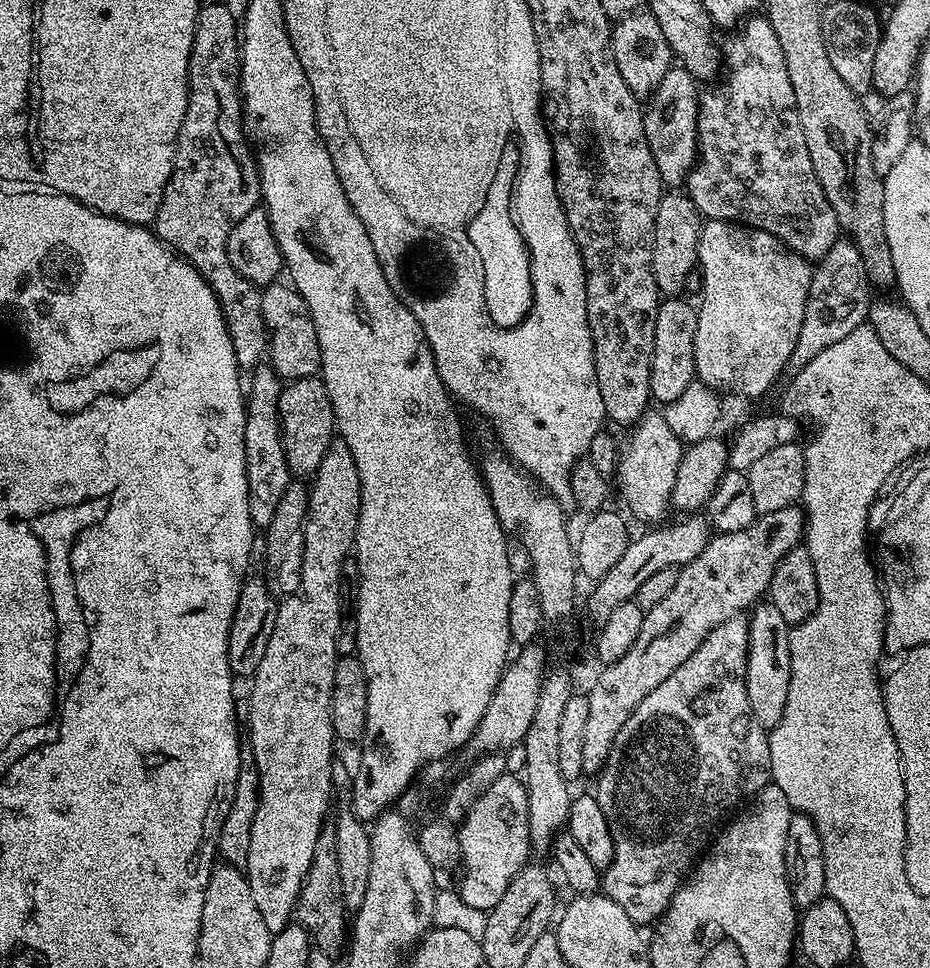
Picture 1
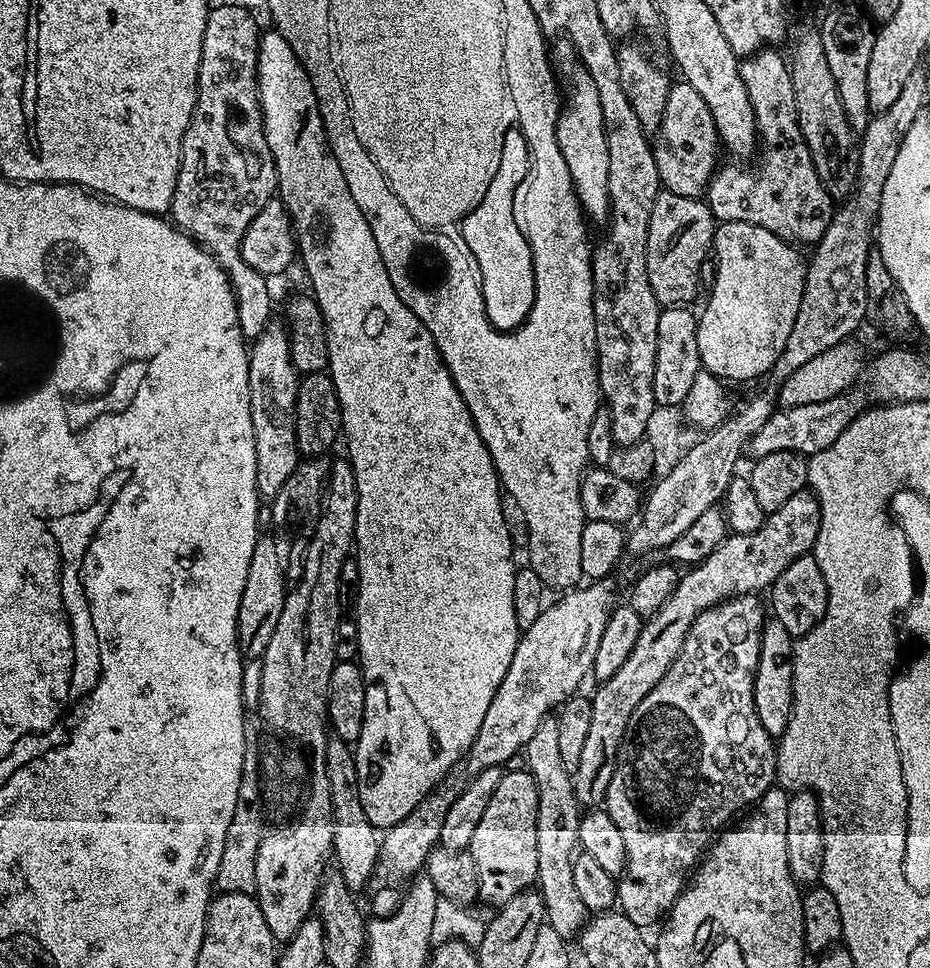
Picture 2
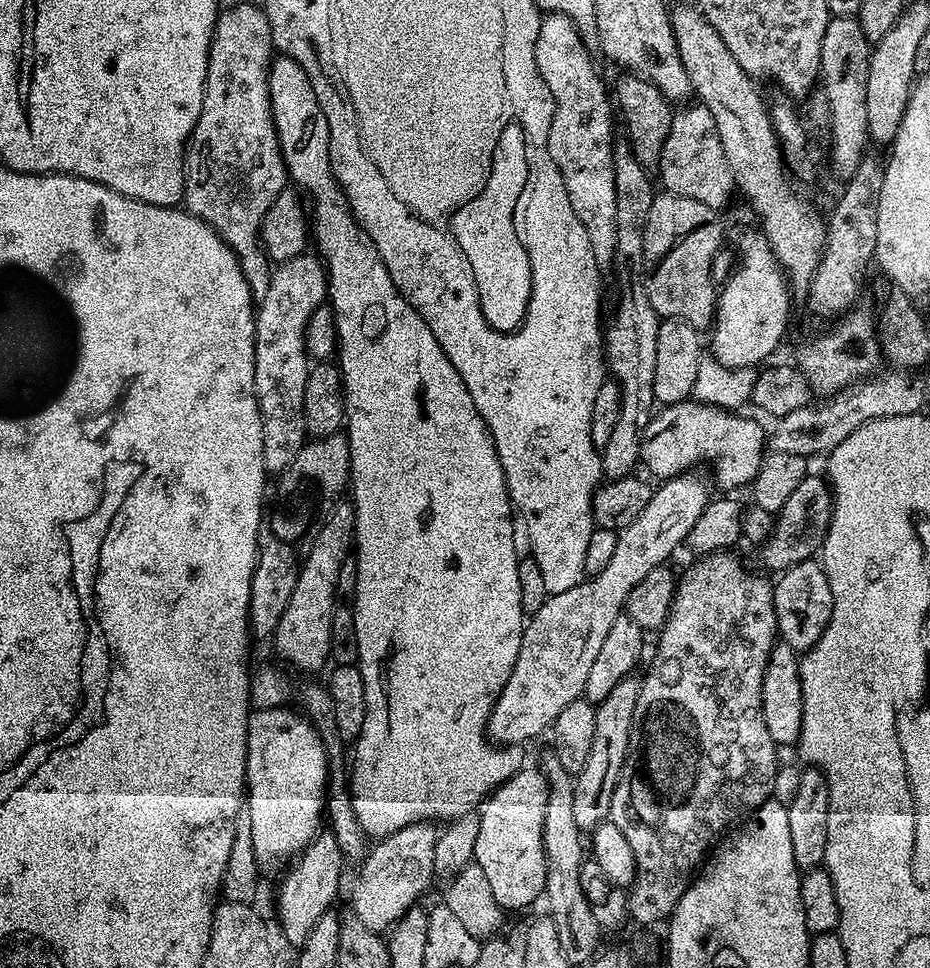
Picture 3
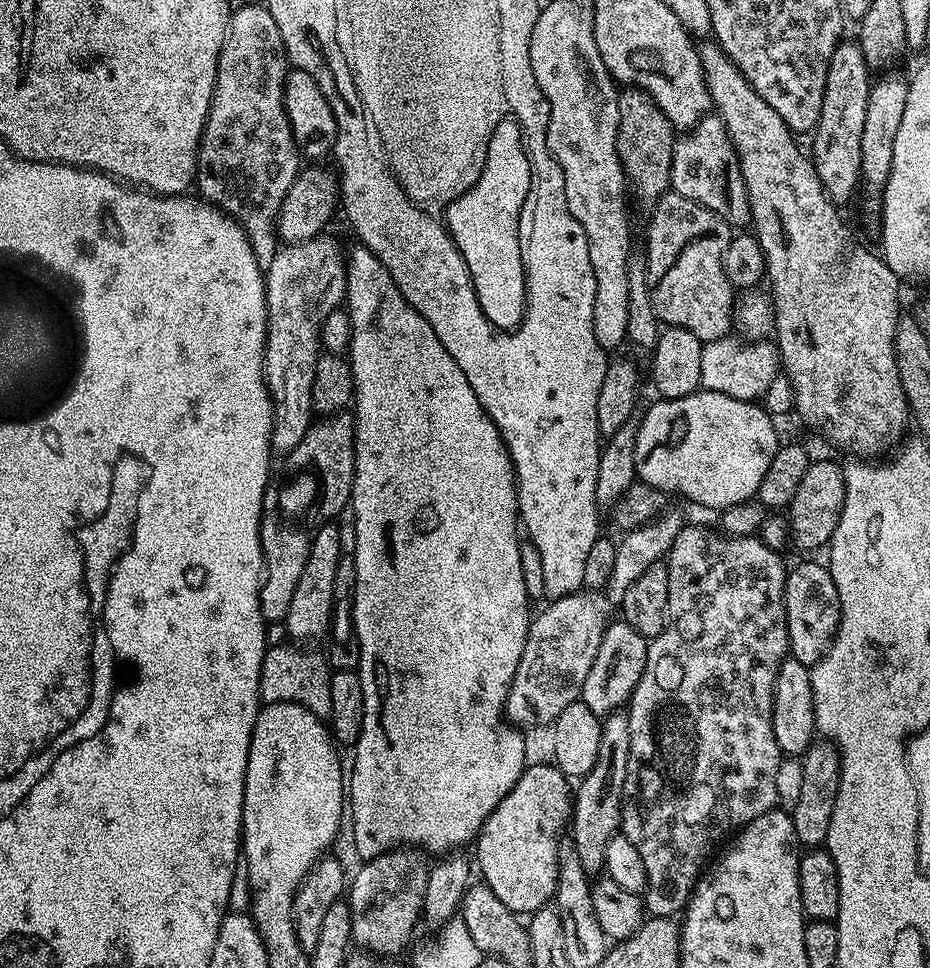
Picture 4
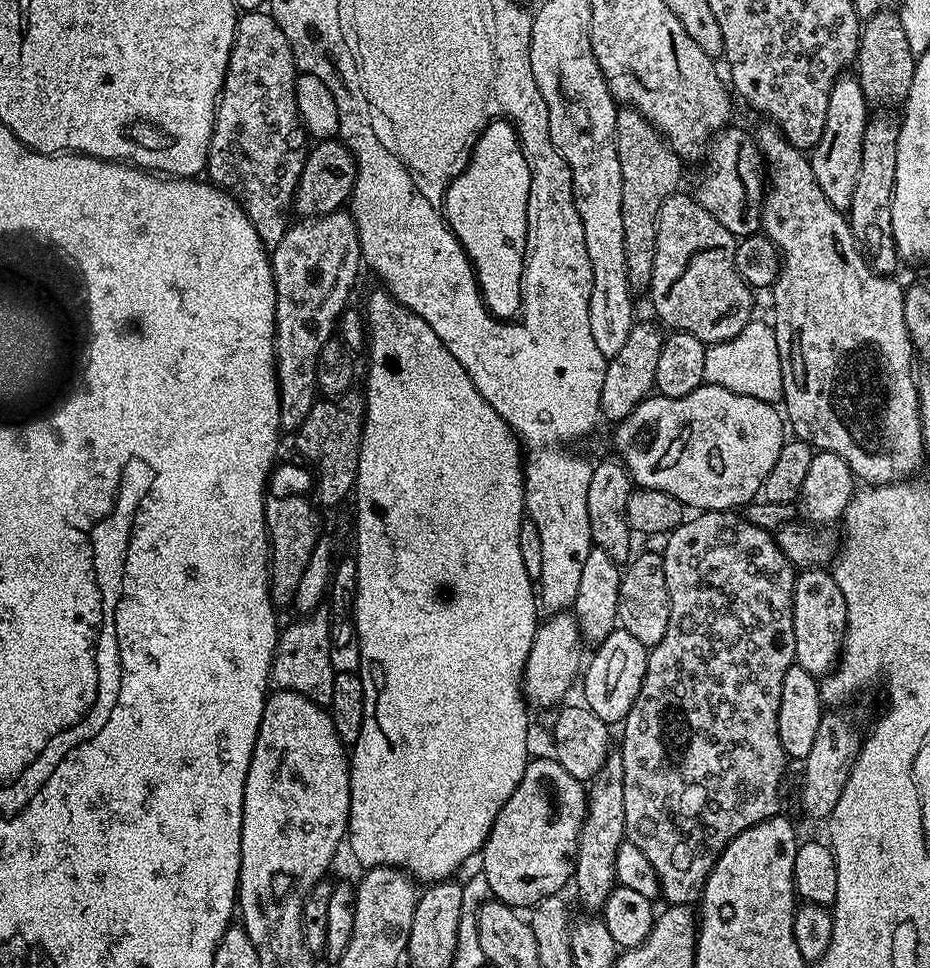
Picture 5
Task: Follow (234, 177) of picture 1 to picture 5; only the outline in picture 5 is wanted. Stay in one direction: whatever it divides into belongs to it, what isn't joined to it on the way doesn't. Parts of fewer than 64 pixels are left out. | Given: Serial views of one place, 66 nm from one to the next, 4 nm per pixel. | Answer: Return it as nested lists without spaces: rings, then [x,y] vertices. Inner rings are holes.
[[[257,10],[255,12],[243,13],[236,22],[236,37],[234,38],[234,46],[230,54],[230,62],[226,70],[226,78],[224,79],[224,88],[220,92],[220,99],[216,101],[216,117],[214,118],[214,130],[212,131],[212,141],[208,147],[208,166],[206,176],[211,183],[217,188],[224,189],[228,195],[233,196],[243,206],[244,212],[250,218],[250,222],[254,226],[254,230],[258,230],[258,238],[264,243],[265,248],[271,250],[278,246],[278,242],[282,242],[284,235],[288,233],[290,227],[290,219],[294,212],[294,201],[296,198],[296,187],[298,186],[298,178],[302,174],[302,166],[308,157],[310,147],[310,137],[304,131],[304,124],[300,121],[298,114],[298,106],[296,105],[296,77],[298,69],[294,62],[294,54],[290,42],[286,38],[286,34],[282,34],[282,30],[277,26],[276,20],[267,11]]]

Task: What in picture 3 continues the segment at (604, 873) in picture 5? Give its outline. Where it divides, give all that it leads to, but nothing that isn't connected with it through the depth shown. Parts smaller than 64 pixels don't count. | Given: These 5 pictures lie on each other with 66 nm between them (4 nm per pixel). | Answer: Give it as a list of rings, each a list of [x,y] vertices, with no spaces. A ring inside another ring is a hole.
[[[629,678],[618,682],[610,694],[606,694],[604,700],[596,704],[594,714],[594,743],[590,746],[590,754],[586,757],[586,766],[575,773],[574,776],[574,822],[578,822],[581,833],[590,834],[599,824],[605,823],[612,814],[612,799],[614,790],[618,786],[618,778],[622,774],[624,759],[630,746],[630,730],[634,722],[634,706],[638,706],[638,694],[640,693],[640,680]]]

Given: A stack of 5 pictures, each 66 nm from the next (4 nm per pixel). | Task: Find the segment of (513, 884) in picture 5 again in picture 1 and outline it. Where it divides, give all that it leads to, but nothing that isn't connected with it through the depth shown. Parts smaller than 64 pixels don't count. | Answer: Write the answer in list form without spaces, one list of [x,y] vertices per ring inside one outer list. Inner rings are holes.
[[[505,774],[499,776],[487,790],[474,802],[474,806],[468,809],[458,828],[460,838],[460,860],[464,864],[464,877],[460,880],[458,891],[462,902],[474,906],[474,910],[491,912],[494,906],[498,906],[498,898],[506,894],[506,886],[529,863],[528,851],[533,851],[534,845],[530,838],[530,826],[528,825],[528,787],[524,785],[519,775]]]

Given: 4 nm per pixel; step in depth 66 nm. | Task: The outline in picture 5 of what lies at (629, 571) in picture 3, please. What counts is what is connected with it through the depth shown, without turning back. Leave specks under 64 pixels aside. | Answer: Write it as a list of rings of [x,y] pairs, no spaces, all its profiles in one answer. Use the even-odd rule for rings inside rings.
[[[552,614],[549,620],[539,625],[536,629],[536,637],[530,646],[530,658],[526,658],[524,667],[523,695],[529,701],[532,700],[540,708],[555,709],[561,703],[560,699],[572,688],[572,683],[577,683],[582,672],[582,660],[580,664],[580,648],[582,649],[582,637],[580,625],[572,614]]]

